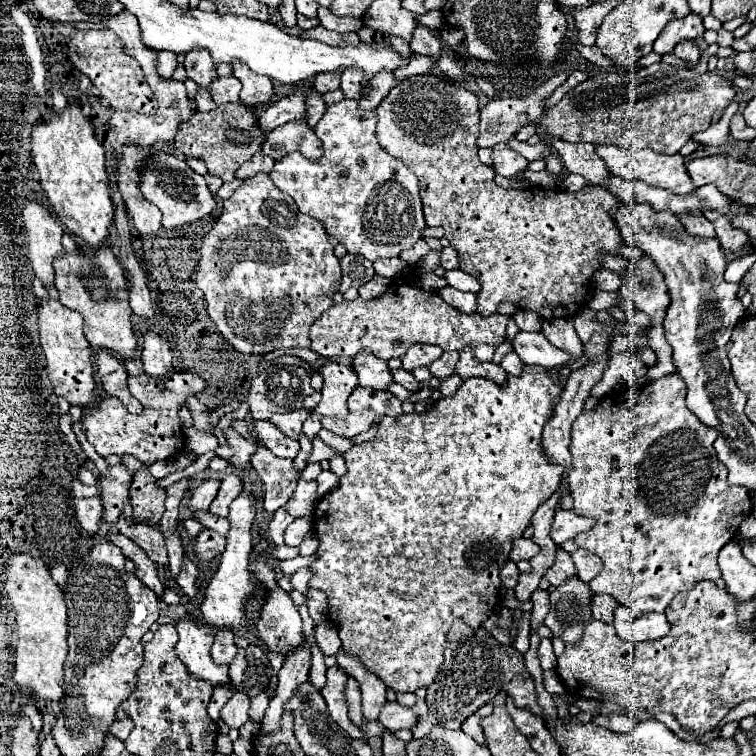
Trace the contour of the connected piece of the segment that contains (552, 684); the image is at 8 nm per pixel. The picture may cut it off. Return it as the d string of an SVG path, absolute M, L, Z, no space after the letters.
M547 669L547 671L544 671L543 684L545 689L552 695L554 694L561 695L567 691L560 677L557 677L557 673L555 673L555 669Z

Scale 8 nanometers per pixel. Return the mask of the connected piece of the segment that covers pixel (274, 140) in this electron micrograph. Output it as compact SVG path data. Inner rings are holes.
M293 121L289 125L281 125L273 129L265 139L263 153L273 157L275 161L295 151L299 151L309 161L317 161L319 157L323 157L323 147L321 147L319 137L305 123Z

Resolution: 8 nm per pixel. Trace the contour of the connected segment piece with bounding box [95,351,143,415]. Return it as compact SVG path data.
M99 351L95 361L97 361L97 375L103 383L103 389L111 397L117 397L131 413L139 415L143 411L143 407L127 389L127 369L125 369L125 365L105 351Z

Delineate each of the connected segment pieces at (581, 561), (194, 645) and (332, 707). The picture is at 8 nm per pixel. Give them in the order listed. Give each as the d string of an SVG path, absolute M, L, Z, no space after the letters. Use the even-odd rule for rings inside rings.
M577 549L575 553L571 553L573 561L575 561L575 567L577 567L577 575L581 581L589 583L593 577L597 577L603 569L603 561L591 553L591 551L585 551L585 549Z
M189 617L177 621L175 627L179 631L179 641L175 645L175 651L183 661L183 665L189 669L189 673L197 679L209 681L213 687L227 685L231 691L235 691L229 679L229 669L225 665L213 663L209 655L209 649L213 645L213 633L209 633L205 625L199 625Z
M335 665L331 669L327 669L327 683L325 687L321 689L321 695L327 703L327 709L329 709L329 715L339 723L339 727L343 731L347 731L351 737L357 737L357 739L363 739L363 731L359 727L355 727L349 717L347 717L347 705L345 705L345 695L343 695L343 689L345 689L345 681L347 681L347 673Z

